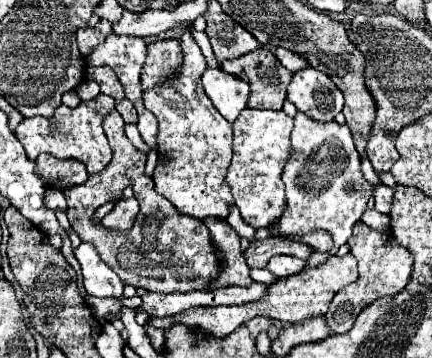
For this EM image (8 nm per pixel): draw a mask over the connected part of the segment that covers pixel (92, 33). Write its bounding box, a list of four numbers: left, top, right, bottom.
[78,20,112,56]

